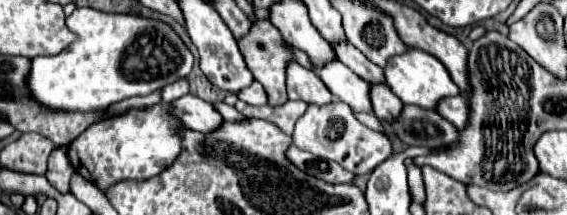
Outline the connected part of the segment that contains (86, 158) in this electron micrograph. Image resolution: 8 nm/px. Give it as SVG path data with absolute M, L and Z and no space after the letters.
M171 104L129 108L119 116L91 124L69 144L69 160L75 172L105 192L119 180L147 180L169 168L183 150L183 130L185 126L171 112Z

